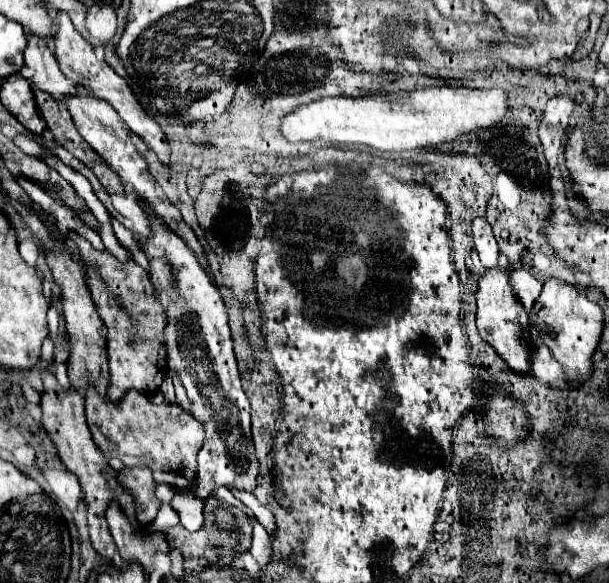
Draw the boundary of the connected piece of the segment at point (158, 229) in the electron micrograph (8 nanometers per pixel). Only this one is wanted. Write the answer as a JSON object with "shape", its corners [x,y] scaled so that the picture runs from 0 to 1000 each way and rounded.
{"shape":[[[230,346],[243,381],[246,401],[230,415],[243,443],[243,470],[253,491],[253,508],[273,532],[276,552],[266,566],[276,607],[276,628],[289,635],[309,683],[315,686],[315,714],[335,727],[338,755],[325,779],[322,851],[342,851],[355,834],[384,834],[414,844],[420,837],[424,786],[417,779],[411,741],[411,690],[397,669],[394,638],[381,600],[374,563],[374,539],[345,470],[328,456],[322,436],[309,419],[276,395],[240,346]]]}

